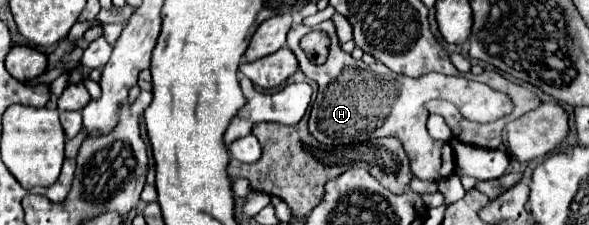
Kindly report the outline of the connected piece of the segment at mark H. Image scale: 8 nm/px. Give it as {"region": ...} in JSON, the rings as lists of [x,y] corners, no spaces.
{"region":[[[324,21],[316,29],[326,31],[332,39],[330,57],[326,63],[314,65],[306,59],[304,51],[298,45],[302,39],[302,25],[292,25],[292,29],[288,31],[288,47],[296,53],[300,71],[318,83],[318,97],[310,111],[308,125],[310,133],[318,137],[318,141],[324,145],[348,145],[378,137],[398,137],[406,149],[414,177],[424,181],[440,181],[454,173],[454,153],[450,153],[450,143],[436,141],[428,135],[428,111],[424,109],[426,101],[452,99],[452,103],[464,118],[478,123],[496,121],[512,111],[510,99],[504,93],[498,93],[478,81],[468,81],[464,77],[448,77],[442,73],[428,73],[418,79],[412,79],[386,69],[382,63],[362,67],[362,61],[358,63],[342,51],[332,21]]]}

